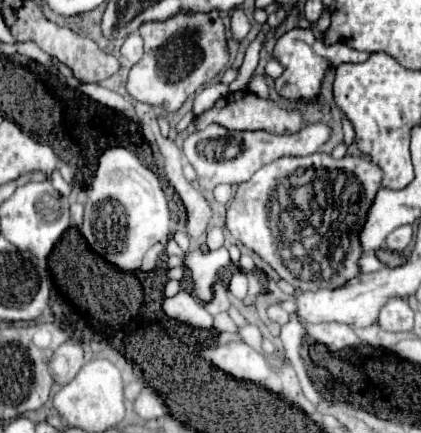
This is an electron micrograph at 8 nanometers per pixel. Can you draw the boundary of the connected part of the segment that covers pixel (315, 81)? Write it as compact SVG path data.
M292 29L292 31L286 31L282 37L278 37L272 57L284 67L284 73L274 81L278 95L288 101L314 103L320 97L322 79L330 67L338 67L340 63L362 63L370 57L370 53L354 51L346 45L326 47L322 41L318 41L314 37L314 33L310 29Z

